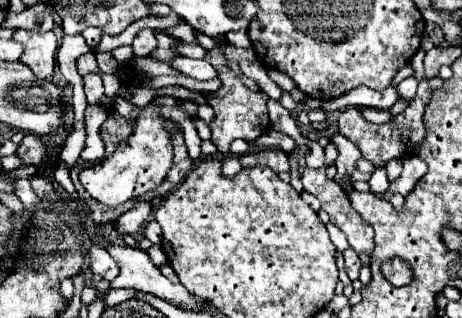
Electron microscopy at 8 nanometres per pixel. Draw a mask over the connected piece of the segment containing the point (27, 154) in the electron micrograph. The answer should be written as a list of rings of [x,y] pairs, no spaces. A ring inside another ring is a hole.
[[[26,134],[22,144],[16,150],[16,156],[20,158],[22,166],[30,166],[30,164],[38,166],[42,162],[42,158],[46,156],[46,146],[44,146],[44,142],[38,136]]]

